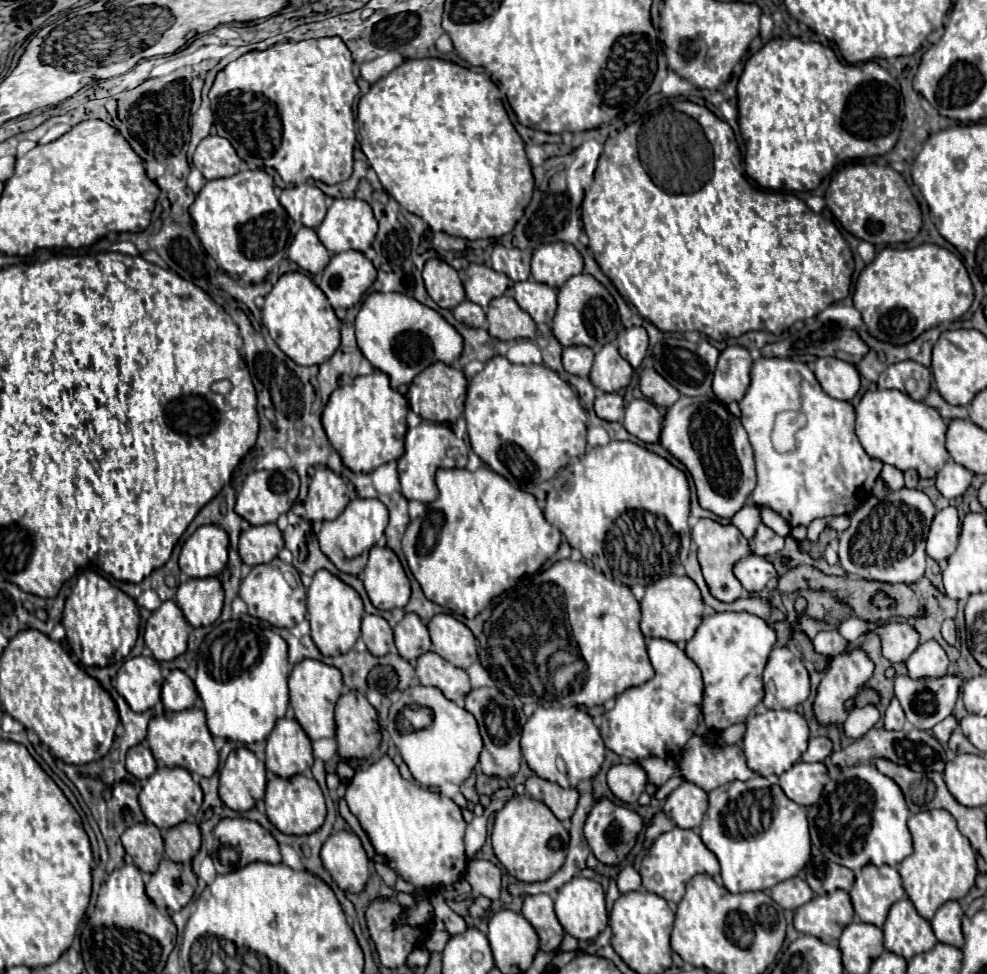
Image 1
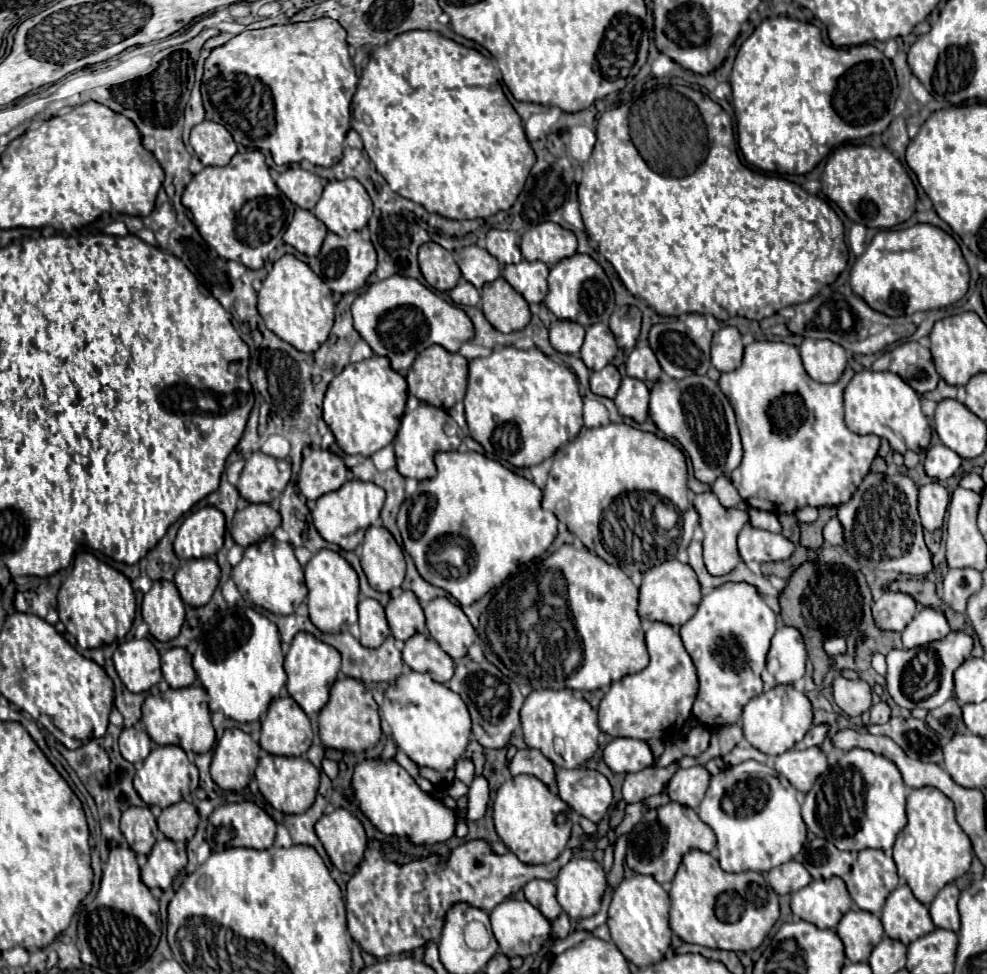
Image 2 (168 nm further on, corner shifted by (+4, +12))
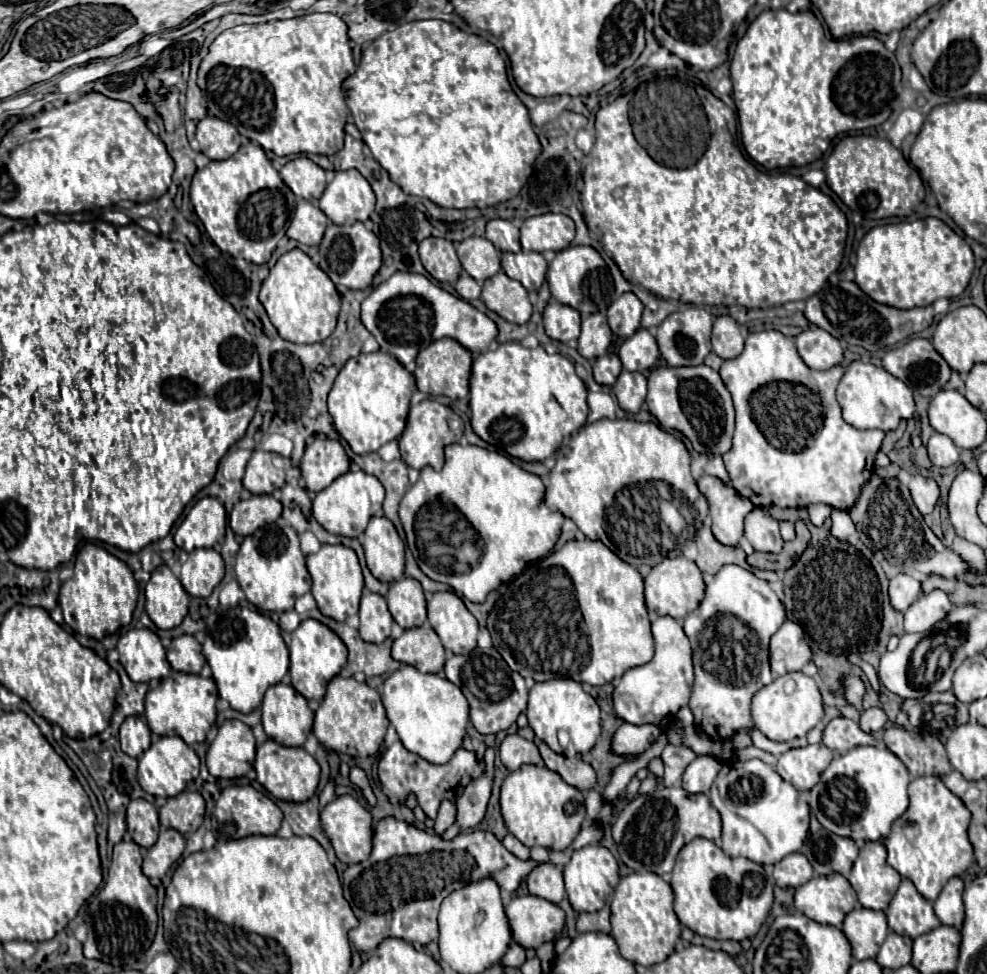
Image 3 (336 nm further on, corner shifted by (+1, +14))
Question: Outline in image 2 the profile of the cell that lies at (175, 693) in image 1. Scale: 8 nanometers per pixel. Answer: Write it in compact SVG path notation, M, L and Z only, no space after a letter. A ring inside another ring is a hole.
M172 648L162 656L162 674L170 688L188 688L196 680L192 656L184 648Z

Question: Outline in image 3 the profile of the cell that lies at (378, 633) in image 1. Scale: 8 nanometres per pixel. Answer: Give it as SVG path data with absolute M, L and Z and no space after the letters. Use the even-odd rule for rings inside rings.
M365 590L363 598L361 598L359 618L361 618L359 634L365 642L381 644L385 638L389 638L393 618L391 618L387 602L381 594Z

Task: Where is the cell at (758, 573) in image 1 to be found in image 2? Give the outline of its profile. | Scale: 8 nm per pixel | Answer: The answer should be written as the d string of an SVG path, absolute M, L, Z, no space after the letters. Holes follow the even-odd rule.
M746 524L738 534L738 552L740 558L748 562L774 562L788 560L794 554L796 546L782 534L772 534L768 530L758 530Z

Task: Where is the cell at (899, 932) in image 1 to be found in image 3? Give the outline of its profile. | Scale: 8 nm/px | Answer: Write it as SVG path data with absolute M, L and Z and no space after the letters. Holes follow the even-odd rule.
M901 880L885 914L889 920L889 928L909 938L927 934L941 924L933 912L933 904L917 892L911 880Z

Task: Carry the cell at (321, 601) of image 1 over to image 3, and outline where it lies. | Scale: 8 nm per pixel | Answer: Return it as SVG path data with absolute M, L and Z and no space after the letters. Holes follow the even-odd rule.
M323 544L319 552L307 556L307 570L313 580L311 594L315 596L317 606L325 616L337 622L345 622L347 616L353 616L359 612L359 600L363 592L363 574L361 574L357 554L349 546Z

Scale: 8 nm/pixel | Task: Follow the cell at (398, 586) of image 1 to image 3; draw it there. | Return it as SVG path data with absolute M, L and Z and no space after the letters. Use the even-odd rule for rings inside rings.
M373 516L361 536L367 568L381 582L395 582L405 572L405 544L393 522L385 516Z

